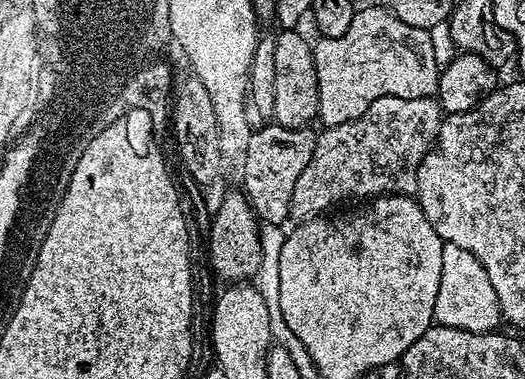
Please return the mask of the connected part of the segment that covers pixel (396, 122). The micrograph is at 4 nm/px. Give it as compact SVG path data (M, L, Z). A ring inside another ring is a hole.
M384 97L376 99L358 118L323 128L322 134L317 134L308 167L296 179L291 218L309 219L325 214L333 205L353 197L373 199L392 193L417 194L418 168L438 140L443 116L442 106L434 97Z

